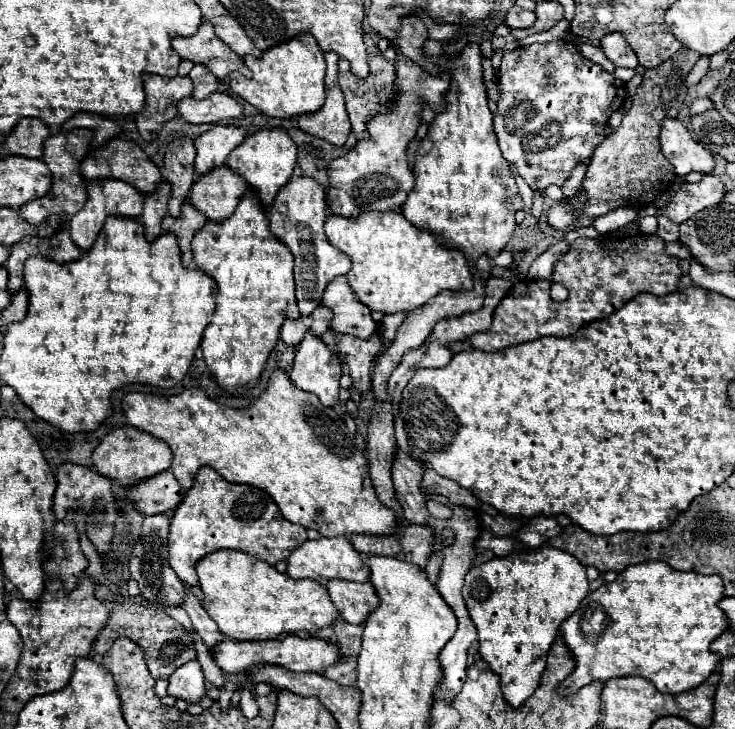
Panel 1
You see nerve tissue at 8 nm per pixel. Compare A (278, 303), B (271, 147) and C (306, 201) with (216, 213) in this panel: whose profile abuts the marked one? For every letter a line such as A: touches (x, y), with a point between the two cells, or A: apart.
A: touches (232, 213)
B: touches (239, 175)
C: apart

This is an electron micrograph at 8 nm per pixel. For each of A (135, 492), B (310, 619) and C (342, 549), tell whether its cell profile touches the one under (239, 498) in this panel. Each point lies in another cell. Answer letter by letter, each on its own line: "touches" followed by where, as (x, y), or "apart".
A: touches (179, 504)
B: touches (228, 549)
C: touches (296, 548)

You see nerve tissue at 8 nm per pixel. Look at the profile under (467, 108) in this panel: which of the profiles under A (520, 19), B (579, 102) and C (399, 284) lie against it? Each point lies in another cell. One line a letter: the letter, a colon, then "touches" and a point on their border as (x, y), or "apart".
A: apart
B: touches (497, 141)
C: touches (435, 237)

